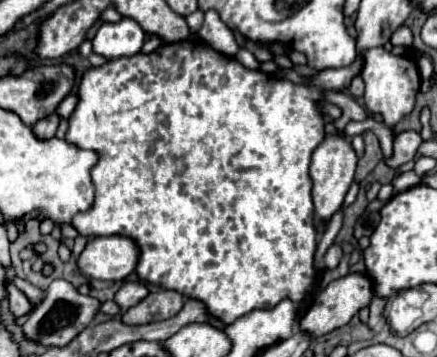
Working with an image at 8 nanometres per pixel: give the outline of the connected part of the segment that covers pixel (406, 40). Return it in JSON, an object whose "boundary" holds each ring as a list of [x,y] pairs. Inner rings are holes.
{"boundary":[[[406,25],[398,27],[394,33],[392,33],[392,39],[390,39],[392,45],[402,45],[402,47],[412,47],[412,33]]]}

